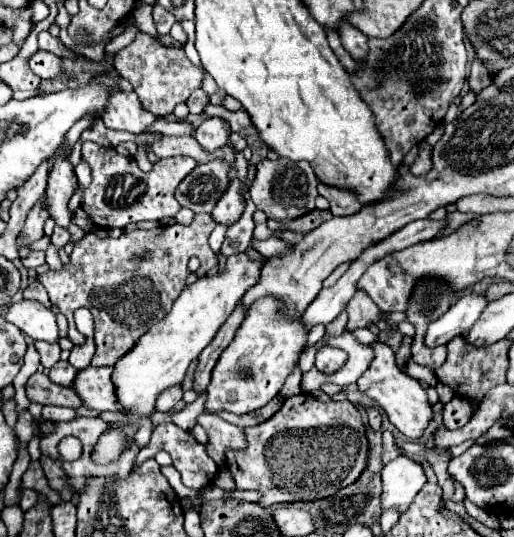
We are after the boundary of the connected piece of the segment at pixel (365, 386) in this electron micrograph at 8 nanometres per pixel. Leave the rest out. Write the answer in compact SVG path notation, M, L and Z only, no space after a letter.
M380 341L370 343L370 347L374 349L374 359L368 367L368 371L364 371L364 375L356 381L360 393L364 393L366 397L370 397L372 401L378 403L380 409L386 411L386 415L390 417L390 423L400 429L404 435L408 437L420 437L428 425L428 421L432 419L432 407L426 401L426 391L420 387L420 383L408 375L402 375L402 371L396 365L396 357L394 351Z

